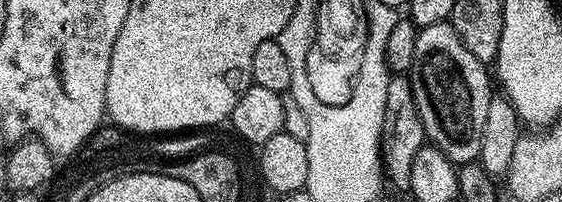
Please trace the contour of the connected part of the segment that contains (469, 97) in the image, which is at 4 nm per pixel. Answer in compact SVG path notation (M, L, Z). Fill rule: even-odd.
M449 21L419 29L414 63L408 71L416 108L429 145L455 164L475 161L480 152L480 132L484 132L484 120L488 117L492 97L492 74L486 70L489 70L487 63L476 60L476 56L464 48Z

